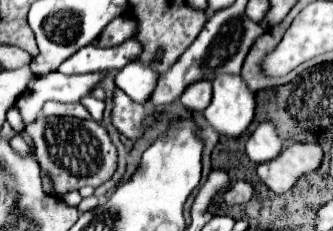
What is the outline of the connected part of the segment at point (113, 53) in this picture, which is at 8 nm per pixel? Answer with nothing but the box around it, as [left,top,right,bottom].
[60,40,142,74]

